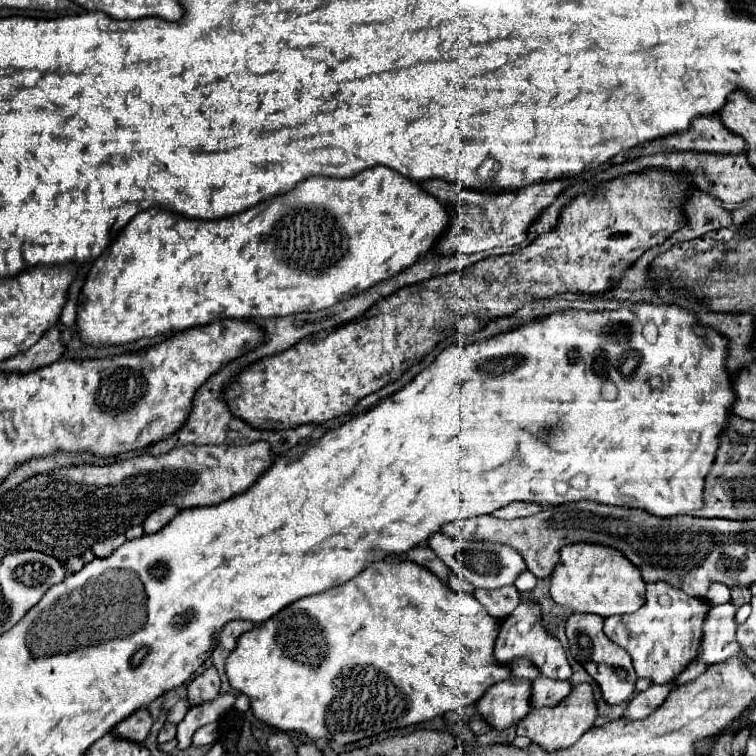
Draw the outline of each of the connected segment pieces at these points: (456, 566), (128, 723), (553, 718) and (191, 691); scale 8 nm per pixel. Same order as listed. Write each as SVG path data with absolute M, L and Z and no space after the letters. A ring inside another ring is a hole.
M442 531L434 533L428 539L428 547L460 577L464 577L466 581L470 581L474 587L482 587L482 589L494 589L494 587L504 587L504 585L512 585L514 579L526 569L526 563L522 559L520 563L520 555L516 549L508 547L508 545L498 545L498 543L488 543L488 541L458 541L452 537L446 537Z
M140 709L136 713L132 713L128 719L124 719L120 725L116 725L116 735L136 741L136 743L144 743L144 739L148 737L150 729L152 729L152 715L148 709Z
M578 683L570 691L570 695L564 701L560 701L558 705L540 707L540 709L534 707L522 721L518 721L516 733L530 737L530 741L534 741L534 743L540 743L542 749L548 749L548 751L564 749L564 747L574 745L588 729L592 729L596 717L598 717L598 707L596 707L590 683Z
M212 665L204 673L200 673L190 685L188 685L188 701L190 705L198 705L204 701L214 699L220 693L220 675L218 669Z

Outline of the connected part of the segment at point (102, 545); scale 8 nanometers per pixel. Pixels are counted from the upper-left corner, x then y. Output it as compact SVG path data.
M120 535L120 537L108 539L108 541L100 541L100 543L96 543L96 545L92 547L92 551L94 551L96 557L108 557L108 555L112 555L112 553L114 553L120 545L124 545L124 543L126 543L126 537Z

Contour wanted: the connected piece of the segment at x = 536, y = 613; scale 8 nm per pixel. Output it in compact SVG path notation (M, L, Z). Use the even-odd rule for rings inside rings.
M520 599L520 605L514 609L514 613L500 621L498 639L494 645L494 657L500 663L510 663L512 659L524 657L538 667L542 677L550 677L550 679L570 679L570 675L572 675L572 669L564 655L562 643L554 635L548 633L548 629L542 623L540 603L532 601L532 599Z

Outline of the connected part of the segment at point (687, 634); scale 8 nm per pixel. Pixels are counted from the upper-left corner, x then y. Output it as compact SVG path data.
M658 581L646 585L646 603L636 613L608 617L604 621L604 633L630 653L638 677L646 677L654 685L666 685L698 657L708 611L710 605L704 599L690 597L680 589L672 589L672 585Z

